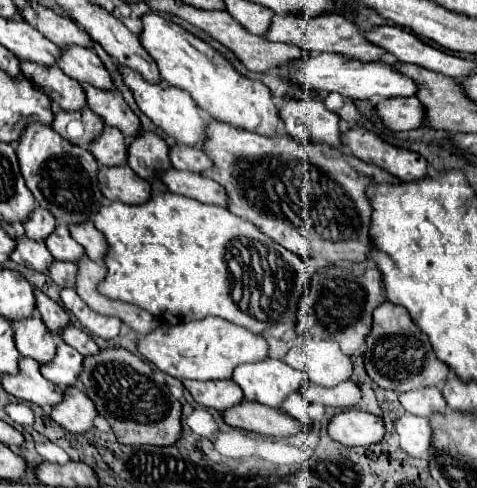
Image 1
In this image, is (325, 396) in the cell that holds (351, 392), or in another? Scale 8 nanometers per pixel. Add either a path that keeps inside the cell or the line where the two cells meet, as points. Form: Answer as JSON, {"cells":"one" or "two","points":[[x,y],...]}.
{"cells":"one","points":[[334,402]]}

